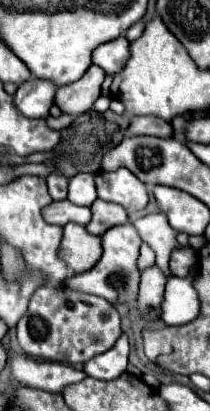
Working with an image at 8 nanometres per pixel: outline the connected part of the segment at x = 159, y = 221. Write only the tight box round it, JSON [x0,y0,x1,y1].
[134,212,181,276]

